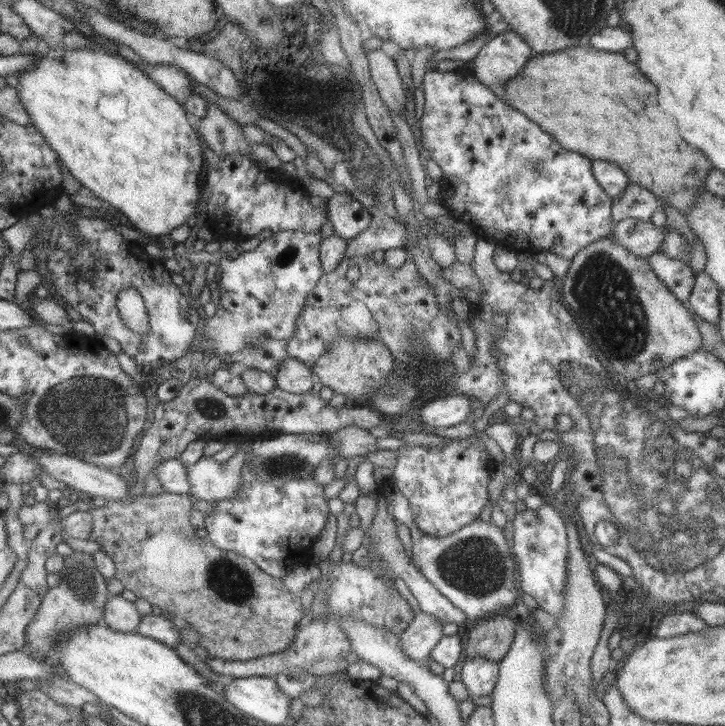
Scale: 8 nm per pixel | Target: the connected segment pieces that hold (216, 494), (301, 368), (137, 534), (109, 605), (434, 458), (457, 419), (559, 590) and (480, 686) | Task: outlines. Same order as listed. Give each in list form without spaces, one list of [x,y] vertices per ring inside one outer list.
[[[239,449],[222,463],[202,456],[194,464],[185,465],[189,494],[198,500],[209,502],[231,497],[241,485],[241,467],[244,461],[245,453]]]
[[[292,357],[285,358],[274,372],[275,387],[288,393],[301,394],[311,390],[313,374],[309,366]]]
[[[165,492],[141,494],[129,501],[113,501],[91,509],[89,539],[106,547],[91,554],[96,572],[104,579],[114,576],[136,598],[145,599],[163,612],[173,612],[175,616],[183,618],[199,634],[198,644],[206,650],[209,658],[242,661],[284,651],[292,643],[296,628],[304,622],[303,608],[297,594],[321,578],[317,564],[301,564],[282,579],[273,578],[255,567],[248,558],[221,550],[206,537],[198,537],[189,523],[191,509],[193,504],[187,494]]]
[[[120,594],[110,595],[105,601],[101,621],[113,631],[135,633],[141,616],[132,602],[125,600]]]
[[[450,439],[436,446],[403,445],[397,449],[397,461],[392,480],[397,490],[408,500],[415,526],[429,536],[441,538],[469,524],[485,506],[489,472],[495,465],[480,441]]]
[[[450,394],[443,398],[429,399],[420,407],[421,423],[430,428],[449,427],[463,423],[469,416],[467,397]]]
[[[547,500],[543,501],[537,509],[525,509],[515,513],[513,523],[513,546],[511,554],[514,564],[517,564],[516,573],[519,575],[519,586],[525,594],[532,596],[538,608],[553,615],[561,615],[563,611],[563,589],[565,589],[566,561],[567,561],[567,530],[561,514],[557,508],[552,507]]]
[[[483,657],[466,660],[460,670],[461,681],[470,696],[487,696],[492,694],[497,680],[496,661]]]

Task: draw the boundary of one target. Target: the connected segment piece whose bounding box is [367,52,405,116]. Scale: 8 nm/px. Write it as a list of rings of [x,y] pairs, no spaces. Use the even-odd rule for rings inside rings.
[[[376,52],[367,56],[371,80],[378,90],[378,95],[388,111],[399,113],[403,116],[405,109],[405,90],[401,88],[400,75],[397,74],[397,66],[391,57],[384,53]]]

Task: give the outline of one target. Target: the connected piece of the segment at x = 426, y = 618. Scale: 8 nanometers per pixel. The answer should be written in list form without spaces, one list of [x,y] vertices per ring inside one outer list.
[[[423,611],[415,612],[407,628],[399,634],[399,647],[411,660],[425,660],[437,640],[443,636],[442,624],[431,614]]]

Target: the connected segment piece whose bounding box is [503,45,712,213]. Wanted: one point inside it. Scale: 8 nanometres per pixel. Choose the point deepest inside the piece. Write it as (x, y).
(581, 96)

